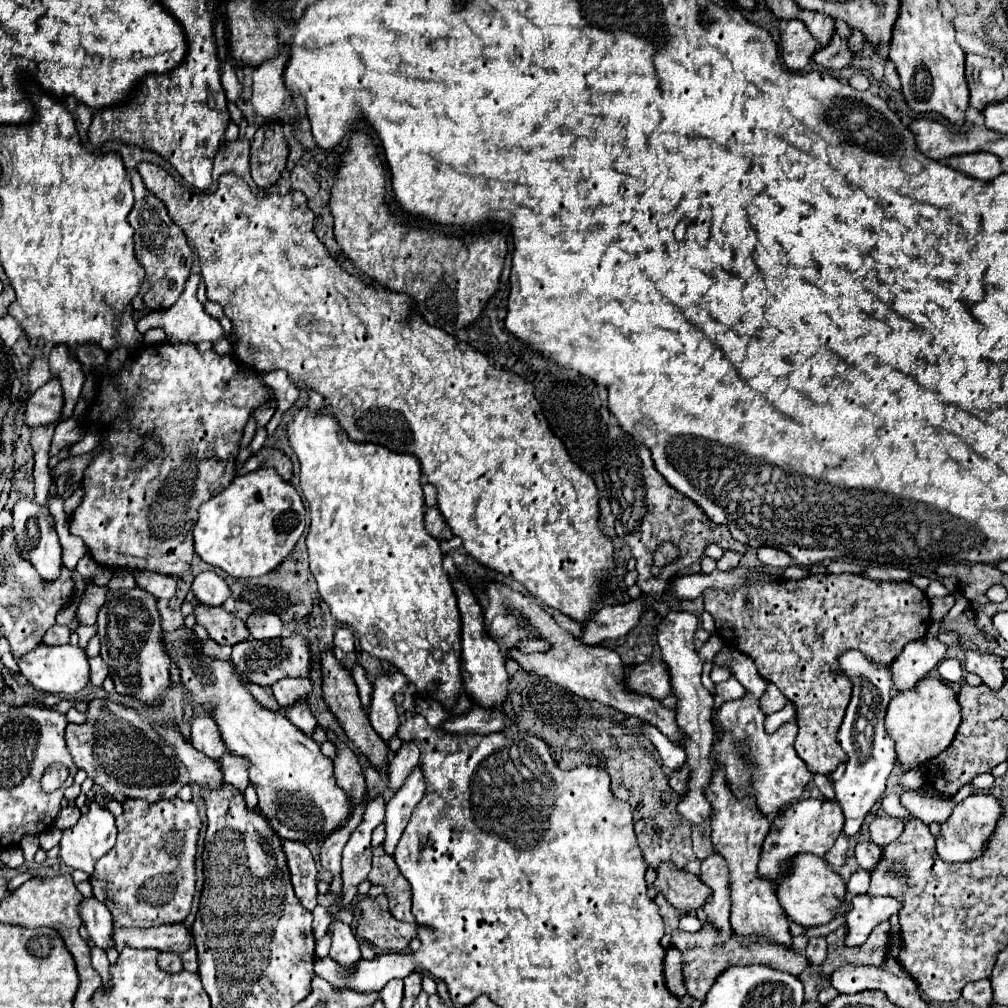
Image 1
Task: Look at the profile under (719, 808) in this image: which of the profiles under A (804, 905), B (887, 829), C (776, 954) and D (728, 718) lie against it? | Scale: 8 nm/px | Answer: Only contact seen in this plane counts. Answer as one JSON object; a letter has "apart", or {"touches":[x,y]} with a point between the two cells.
{"A":{"touches":[781,904]},"B":"apart","C":{"touches":[760,939]},"D":{"touches":[743,797]}}

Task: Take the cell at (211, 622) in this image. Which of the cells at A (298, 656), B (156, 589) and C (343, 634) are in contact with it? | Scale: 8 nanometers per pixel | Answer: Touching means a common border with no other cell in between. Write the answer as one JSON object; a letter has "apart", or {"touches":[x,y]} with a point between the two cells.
{"A":{"touches":[241,641]},"B":"apart","C":"apart"}

